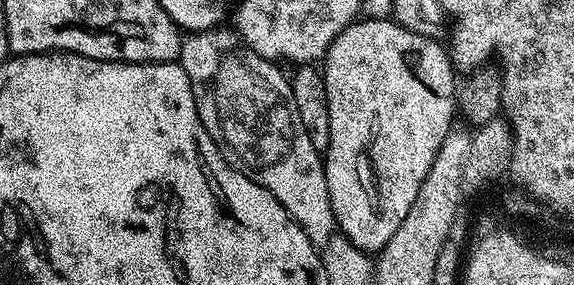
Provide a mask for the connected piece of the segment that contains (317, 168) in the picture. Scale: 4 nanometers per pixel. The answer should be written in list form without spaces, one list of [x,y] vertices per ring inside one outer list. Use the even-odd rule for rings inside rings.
[[[214,27],[189,33],[181,42],[179,64],[191,83],[203,127],[209,132],[217,148],[224,152],[229,164],[247,175],[247,179],[271,191],[271,195],[279,199],[287,215],[291,215],[291,219],[305,232],[311,244],[324,247],[335,235],[337,221],[333,217],[328,199],[327,182],[324,178],[325,163],[299,119],[290,78],[280,69],[280,64],[268,57],[262,57],[250,49],[234,30],[232,33],[225,28]]]

